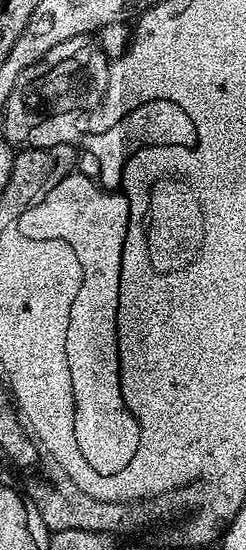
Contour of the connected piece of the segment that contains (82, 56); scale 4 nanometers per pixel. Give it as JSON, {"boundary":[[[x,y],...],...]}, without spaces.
{"boundary":[[[79,35],[70,37],[70,41],[62,41],[62,45],[54,45],[54,49],[47,51],[37,63],[22,69],[16,81],[20,85],[48,83],[50,94],[56,95],[60,91],[61,97],[64,98],[65,112],[88,113],[104,102],[104,94],[108,88],[109,66],[110,58],[101,49],[97,40],[92,35]]]}

